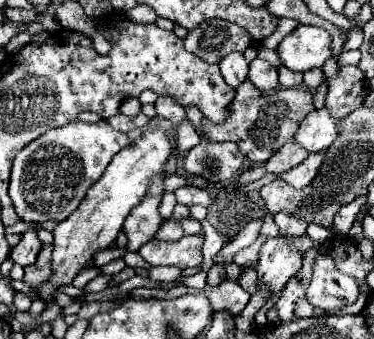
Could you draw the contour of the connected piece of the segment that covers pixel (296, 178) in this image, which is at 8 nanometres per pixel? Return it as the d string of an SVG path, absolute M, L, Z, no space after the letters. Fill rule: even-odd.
M321 151L321 153L311 153L301 165L297 165L297 167L293 167L293 169L281 173L279 179L287 181L287 183L293 185L295 189L309 187L311 181L317 177L319 167L321 167L323 161L325 161L325 151Z

